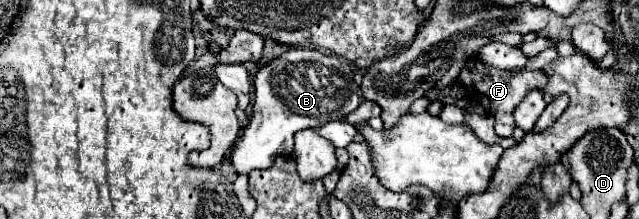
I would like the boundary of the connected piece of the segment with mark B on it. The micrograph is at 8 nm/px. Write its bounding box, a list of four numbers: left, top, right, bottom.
[228,49,362,173]

